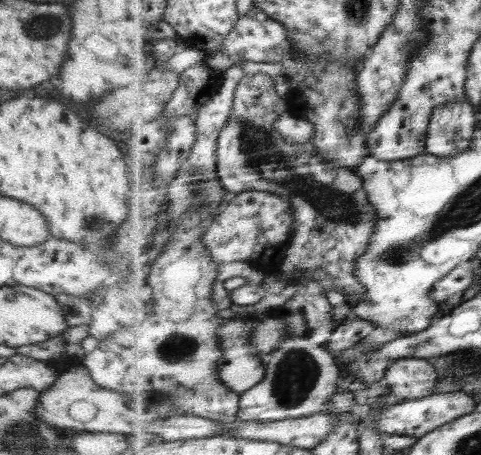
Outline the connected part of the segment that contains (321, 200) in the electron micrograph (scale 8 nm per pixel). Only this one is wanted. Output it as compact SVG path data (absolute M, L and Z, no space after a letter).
M271 75L269 82L243 82L235 96L233 114L220 136L218 176L223 186L234 196L256 190L269 191L291 199L297 217L295 227L298 232L287 252L282 273L277 273L277 278L292 282L299 269L325 268L331 274L335 286L341 288L341 293L357 294L362 301L367 296L367 287L357 277L357 260L371 248L371 238L380 222L377 205L371 203L369 192L365 188L365 180L359 177L357 172L346 170L347 168L335 168L335 164L323 160L314 141L306 144L289 144L279 134L279 130L275 130L275 121L283 113L291 112L291 106L288 98L280 96L276 80Z

